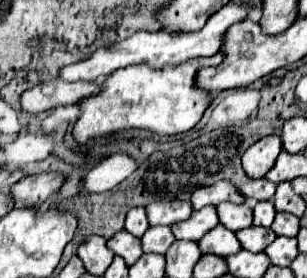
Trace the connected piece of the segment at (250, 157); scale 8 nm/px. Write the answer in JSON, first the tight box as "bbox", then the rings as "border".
{"bbox":[243,135,281,179],"border":[[[277,135],[259,139],[255,145],[251,145],[243,153],[243,169],[247,177],[249,179],[265,177],[265,173],[275,165],[275,159],[279,153],[281,153],[281,145],[279,145]]]}

